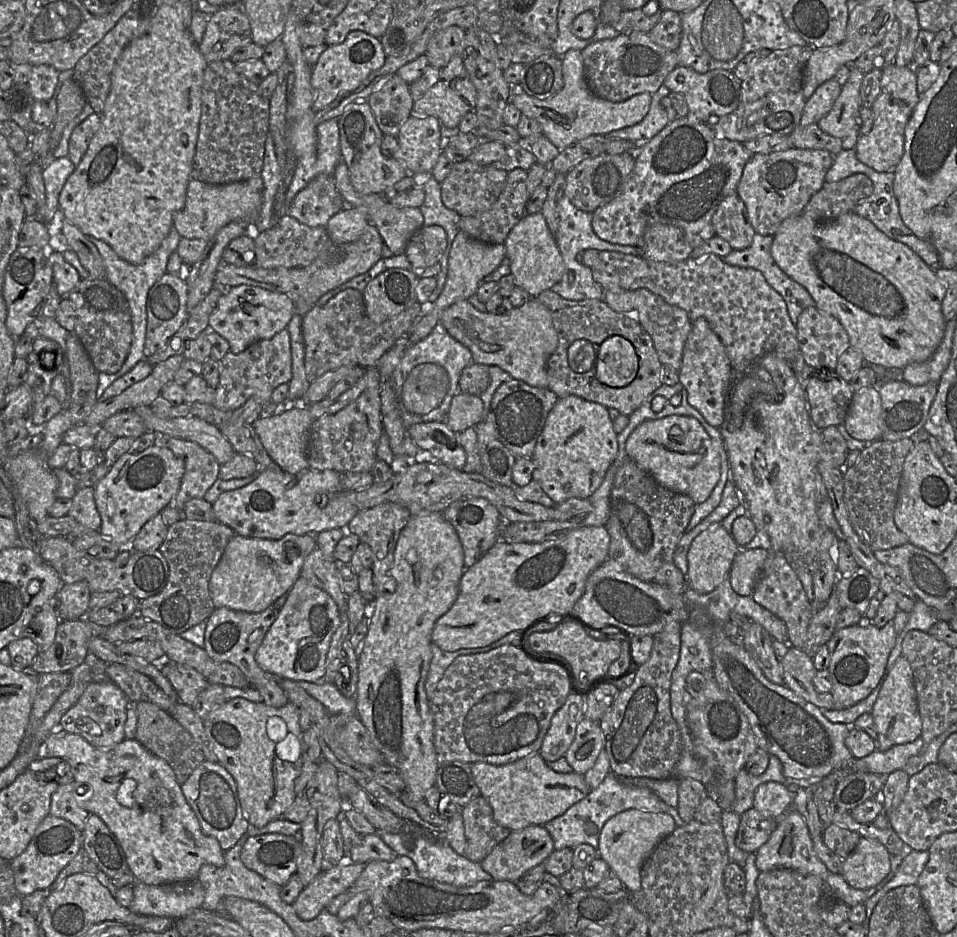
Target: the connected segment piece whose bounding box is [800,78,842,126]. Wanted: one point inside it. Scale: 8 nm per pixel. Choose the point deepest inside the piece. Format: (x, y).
(822, 100)

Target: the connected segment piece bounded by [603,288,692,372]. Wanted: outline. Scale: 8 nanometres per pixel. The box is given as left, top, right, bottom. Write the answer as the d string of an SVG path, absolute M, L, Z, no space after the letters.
M642 288L637 290L607 290L604 292L603 300L615 312L635 316L652 338L661 364L670 366L677 372L680 370L683 349L692 328L692 321L684 309L669 304L661 296Z

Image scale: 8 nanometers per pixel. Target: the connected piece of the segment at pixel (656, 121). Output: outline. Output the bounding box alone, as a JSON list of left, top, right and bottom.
[604,84,671,144]

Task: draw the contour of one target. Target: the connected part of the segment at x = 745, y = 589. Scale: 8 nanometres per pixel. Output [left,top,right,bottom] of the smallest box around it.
[730,548,769,596]

